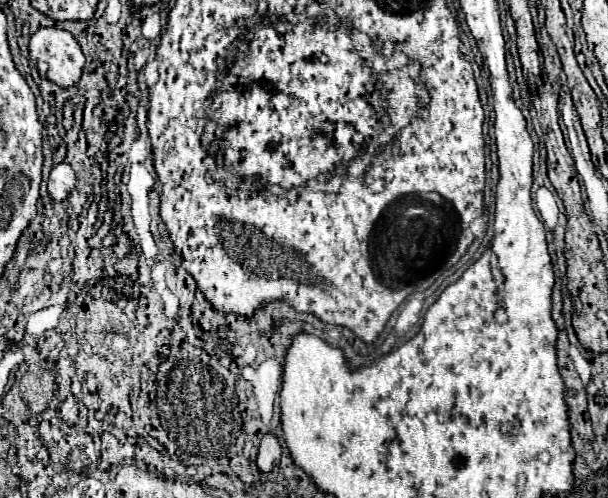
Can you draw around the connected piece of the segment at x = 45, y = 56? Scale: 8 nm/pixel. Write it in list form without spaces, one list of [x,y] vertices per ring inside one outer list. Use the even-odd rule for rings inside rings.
[[[40,28],[30,38],[32,62],[46,62],[46,78],[62,88],[70,88],[80,80],[84,54],[76,38],[60,28]]]

